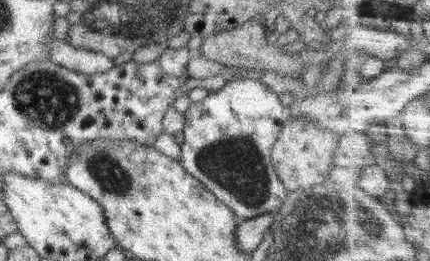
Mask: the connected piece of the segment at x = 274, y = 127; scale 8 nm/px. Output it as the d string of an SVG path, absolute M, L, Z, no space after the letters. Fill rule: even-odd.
M236 70L235 76L219 90L209 92L203 101L192 103L184 113L185 141L181 147L180 165L217 199L229 206L241 220L251 219L269 212L277 212L283 205L288 190L279 180L271 162L271 149L278 141L284 124L291 118L287 108L281 104L278 94L261 80L244 77L243 70Z

